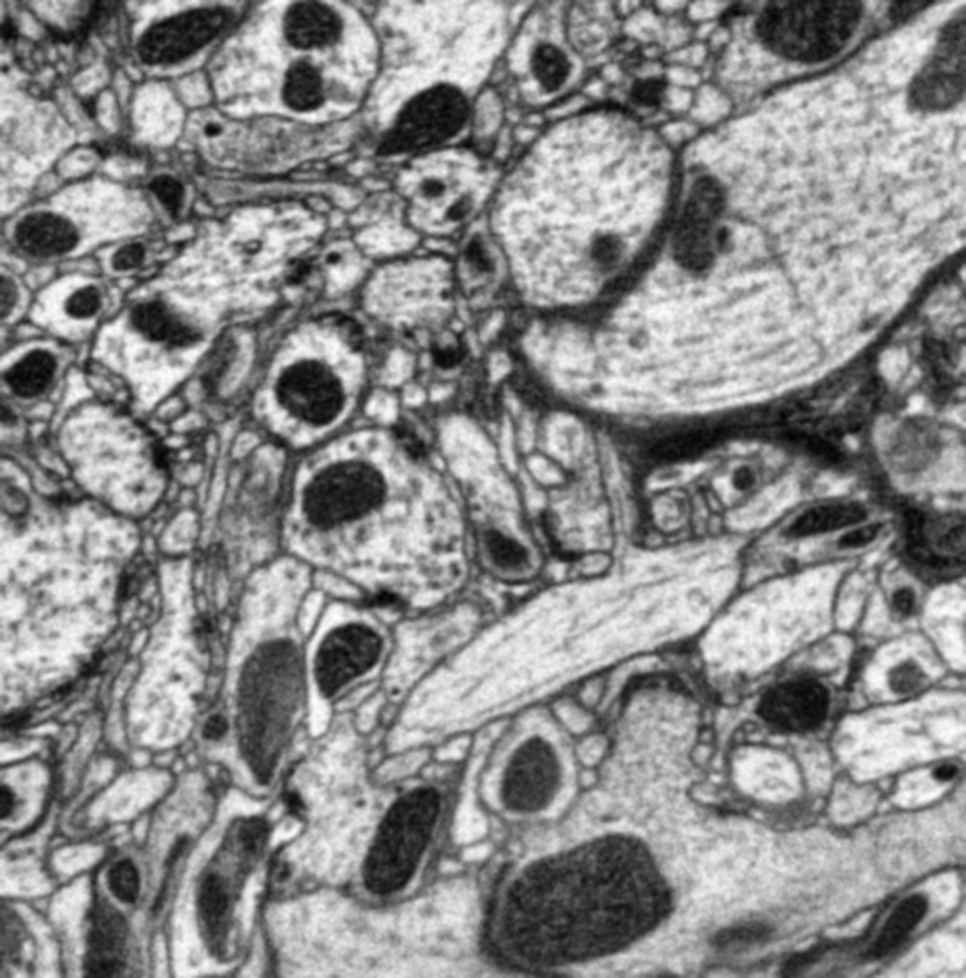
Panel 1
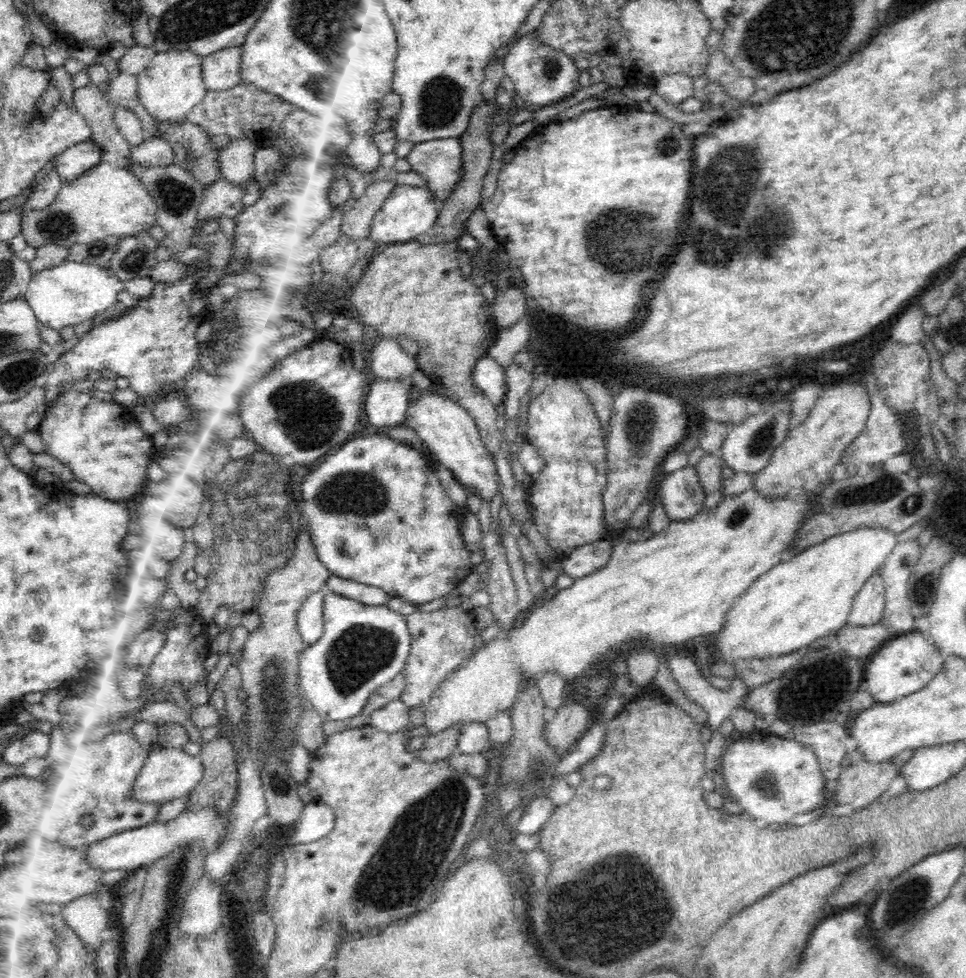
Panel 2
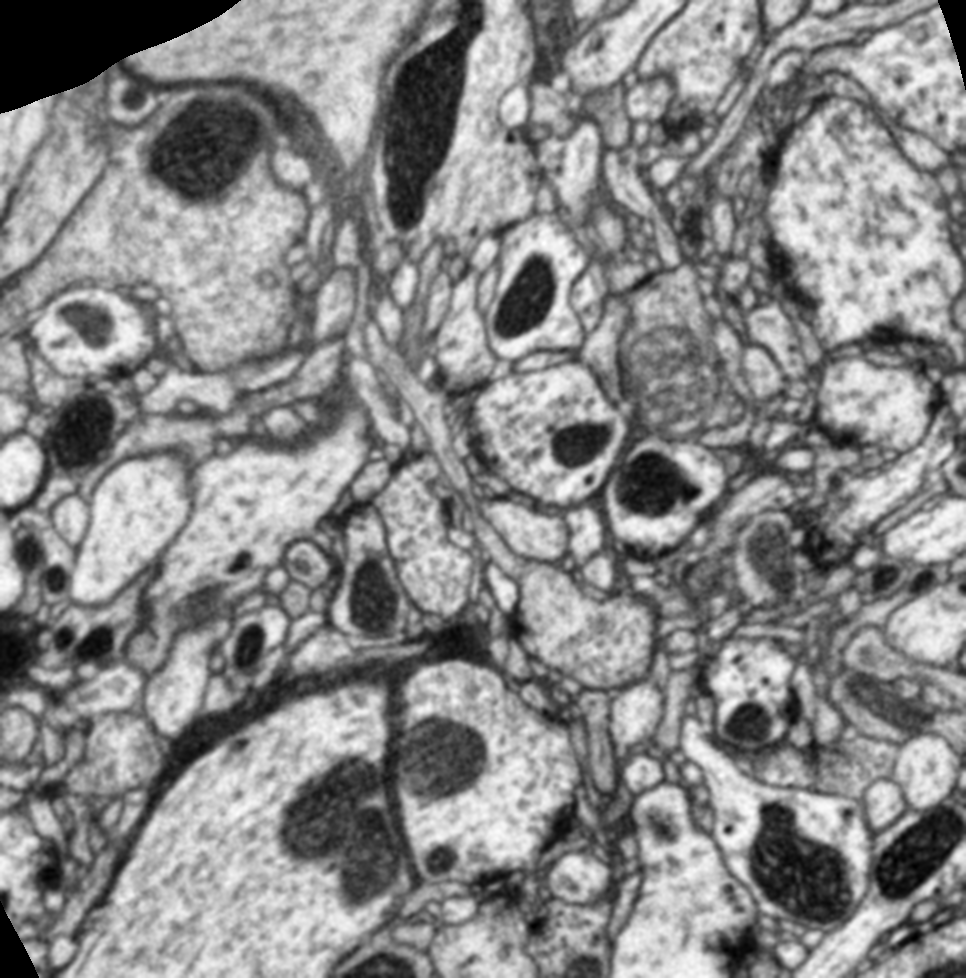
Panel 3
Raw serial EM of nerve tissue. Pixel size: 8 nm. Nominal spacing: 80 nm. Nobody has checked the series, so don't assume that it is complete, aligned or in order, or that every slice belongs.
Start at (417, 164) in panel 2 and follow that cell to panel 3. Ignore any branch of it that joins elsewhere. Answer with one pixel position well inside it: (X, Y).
(641, 771)

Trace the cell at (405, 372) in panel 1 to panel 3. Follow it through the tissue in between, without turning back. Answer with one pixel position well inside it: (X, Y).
(598, 571)

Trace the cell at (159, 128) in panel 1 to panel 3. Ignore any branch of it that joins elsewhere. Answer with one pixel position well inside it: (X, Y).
(925, 768)

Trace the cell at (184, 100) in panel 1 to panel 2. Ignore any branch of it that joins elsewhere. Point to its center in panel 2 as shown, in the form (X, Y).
(220, 71)

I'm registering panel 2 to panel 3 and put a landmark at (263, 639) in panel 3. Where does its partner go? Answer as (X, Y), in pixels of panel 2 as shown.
(756, 428)

